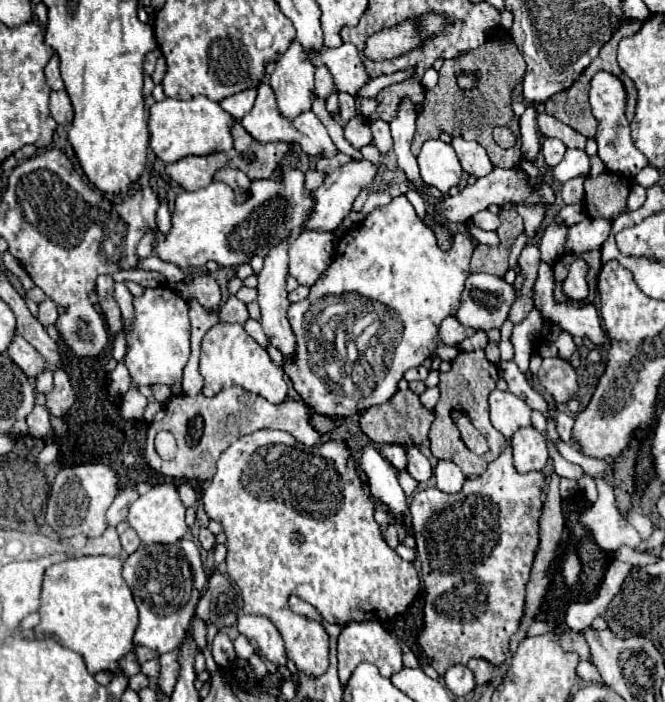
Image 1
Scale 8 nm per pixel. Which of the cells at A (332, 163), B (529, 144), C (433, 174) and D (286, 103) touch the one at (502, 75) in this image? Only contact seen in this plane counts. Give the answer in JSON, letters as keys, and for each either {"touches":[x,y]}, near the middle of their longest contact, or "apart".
{"A":"apart","B":{"touches":[520,148]},"C":{"touches":[424,142]},"D":"apart"}

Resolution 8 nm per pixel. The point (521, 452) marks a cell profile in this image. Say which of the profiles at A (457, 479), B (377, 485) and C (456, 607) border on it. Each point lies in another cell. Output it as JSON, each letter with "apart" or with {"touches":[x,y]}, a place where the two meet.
{"A":"apart","B":"apart","C":{"touches":[513,462]}}

